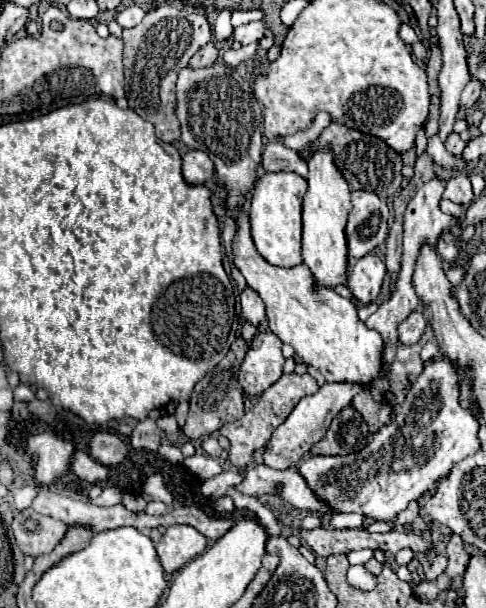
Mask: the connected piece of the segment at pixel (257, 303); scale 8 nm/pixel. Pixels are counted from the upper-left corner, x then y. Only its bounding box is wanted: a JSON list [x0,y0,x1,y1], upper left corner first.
[240,287,266,325]

